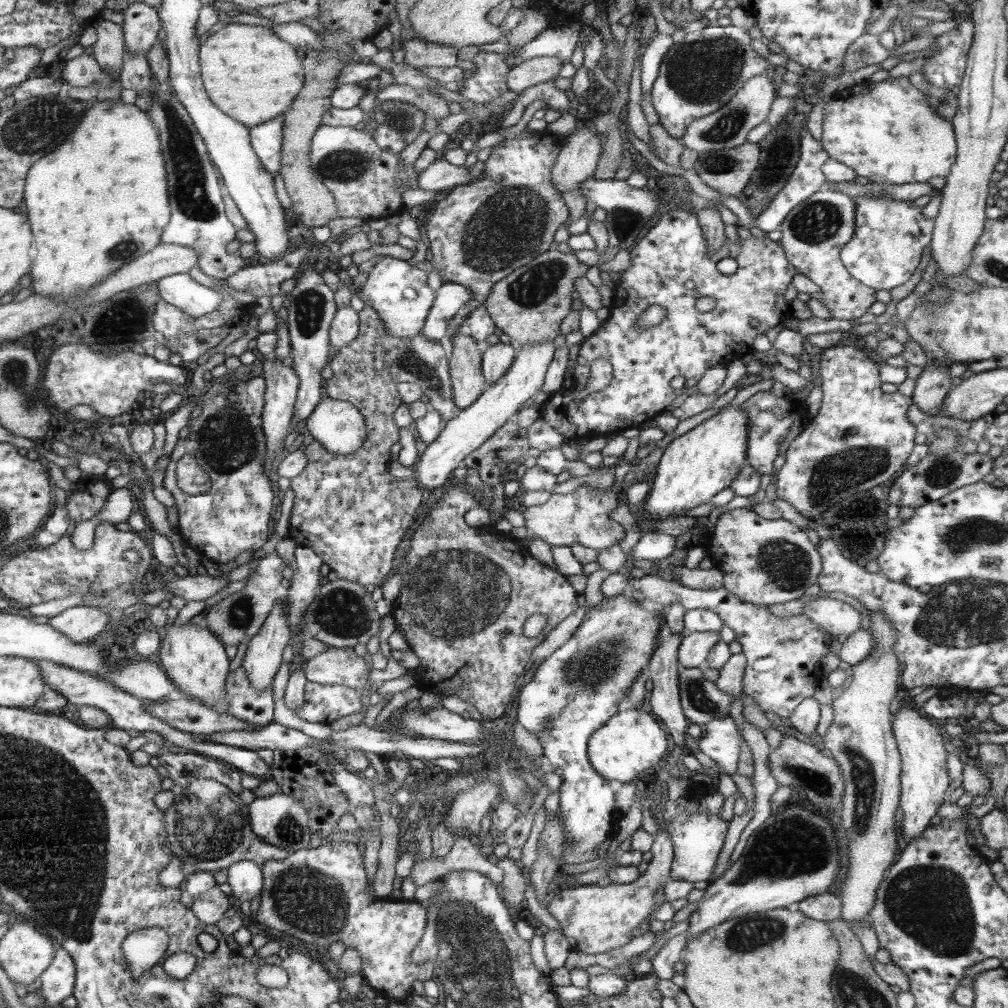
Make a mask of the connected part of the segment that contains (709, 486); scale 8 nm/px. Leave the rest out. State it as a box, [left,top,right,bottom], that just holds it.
[646,405,749,519]

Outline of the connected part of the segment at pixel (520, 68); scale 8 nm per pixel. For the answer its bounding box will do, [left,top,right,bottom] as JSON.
[508,56,562,93]

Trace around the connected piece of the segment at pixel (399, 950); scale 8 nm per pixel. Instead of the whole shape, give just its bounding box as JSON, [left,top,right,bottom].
[256,837,435,1002]

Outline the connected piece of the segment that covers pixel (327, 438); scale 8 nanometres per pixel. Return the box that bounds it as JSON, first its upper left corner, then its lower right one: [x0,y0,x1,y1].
[306,397,367,456]

